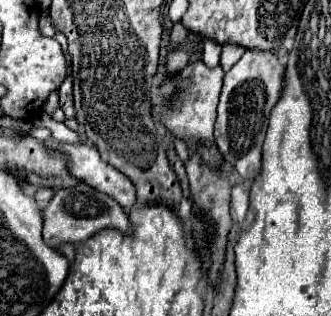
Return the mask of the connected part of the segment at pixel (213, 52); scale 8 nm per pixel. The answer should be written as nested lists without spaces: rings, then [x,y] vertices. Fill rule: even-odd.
[[[203,39],[203,63],[207,67],[217,67],[219,65],[219,55],[221,55],[221,45],[215,41]]]

